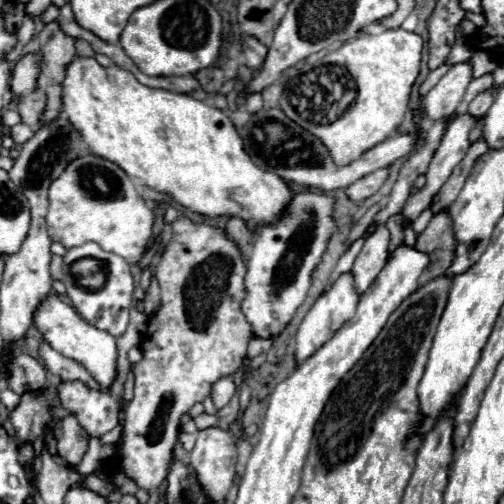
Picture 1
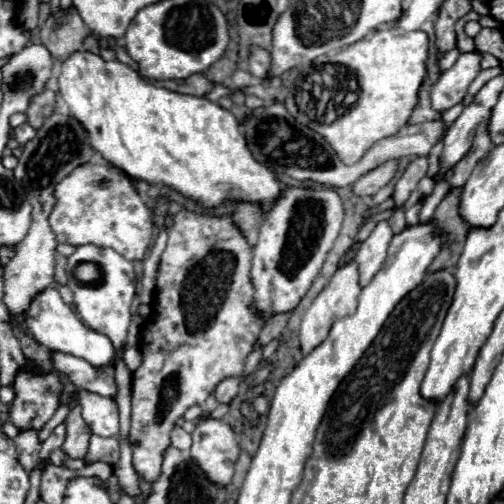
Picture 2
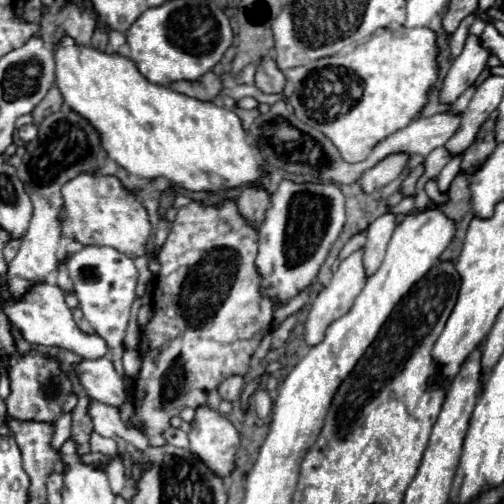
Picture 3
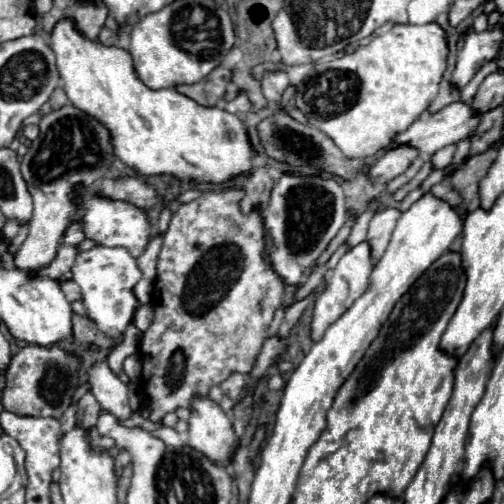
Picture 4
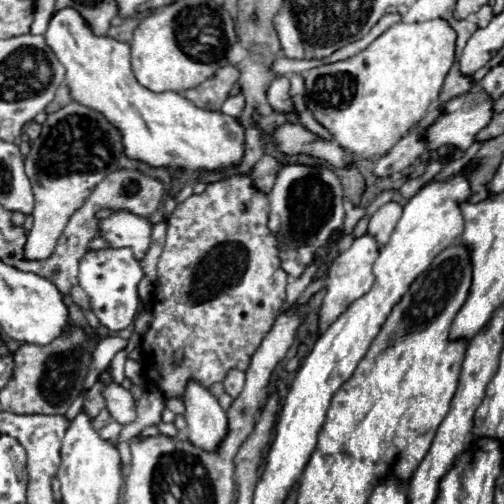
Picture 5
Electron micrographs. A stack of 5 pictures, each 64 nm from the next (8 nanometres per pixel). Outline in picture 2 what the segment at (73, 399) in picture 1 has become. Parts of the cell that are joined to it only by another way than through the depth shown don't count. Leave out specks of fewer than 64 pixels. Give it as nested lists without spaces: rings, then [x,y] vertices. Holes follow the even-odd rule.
[[[78,392],[78,402],[82,404],[82,416],[86,424],[98,436],[118,436],[118,406],[112,398],[102,398],[90,392]]]

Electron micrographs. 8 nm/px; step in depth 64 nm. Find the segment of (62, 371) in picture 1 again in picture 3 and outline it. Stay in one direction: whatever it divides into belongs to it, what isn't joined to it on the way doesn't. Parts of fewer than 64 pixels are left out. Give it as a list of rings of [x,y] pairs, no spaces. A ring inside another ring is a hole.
[[[108,358],[100,360],[82,360],[76,368],[80,384],[84,386],[86,394],[102,404],[110,404],[120,410],[126,402],[126,388],[122,378],[116,374],[112,362]]]

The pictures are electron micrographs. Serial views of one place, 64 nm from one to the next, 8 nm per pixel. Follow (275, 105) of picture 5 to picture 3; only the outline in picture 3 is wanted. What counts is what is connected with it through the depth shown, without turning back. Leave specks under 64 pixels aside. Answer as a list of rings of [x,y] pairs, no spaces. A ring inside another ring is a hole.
[[[264,58],[256,70],[256,86],[264,94],[282,94],[286,86],[286,76],[282,70],[276,66],[272,58]]]

